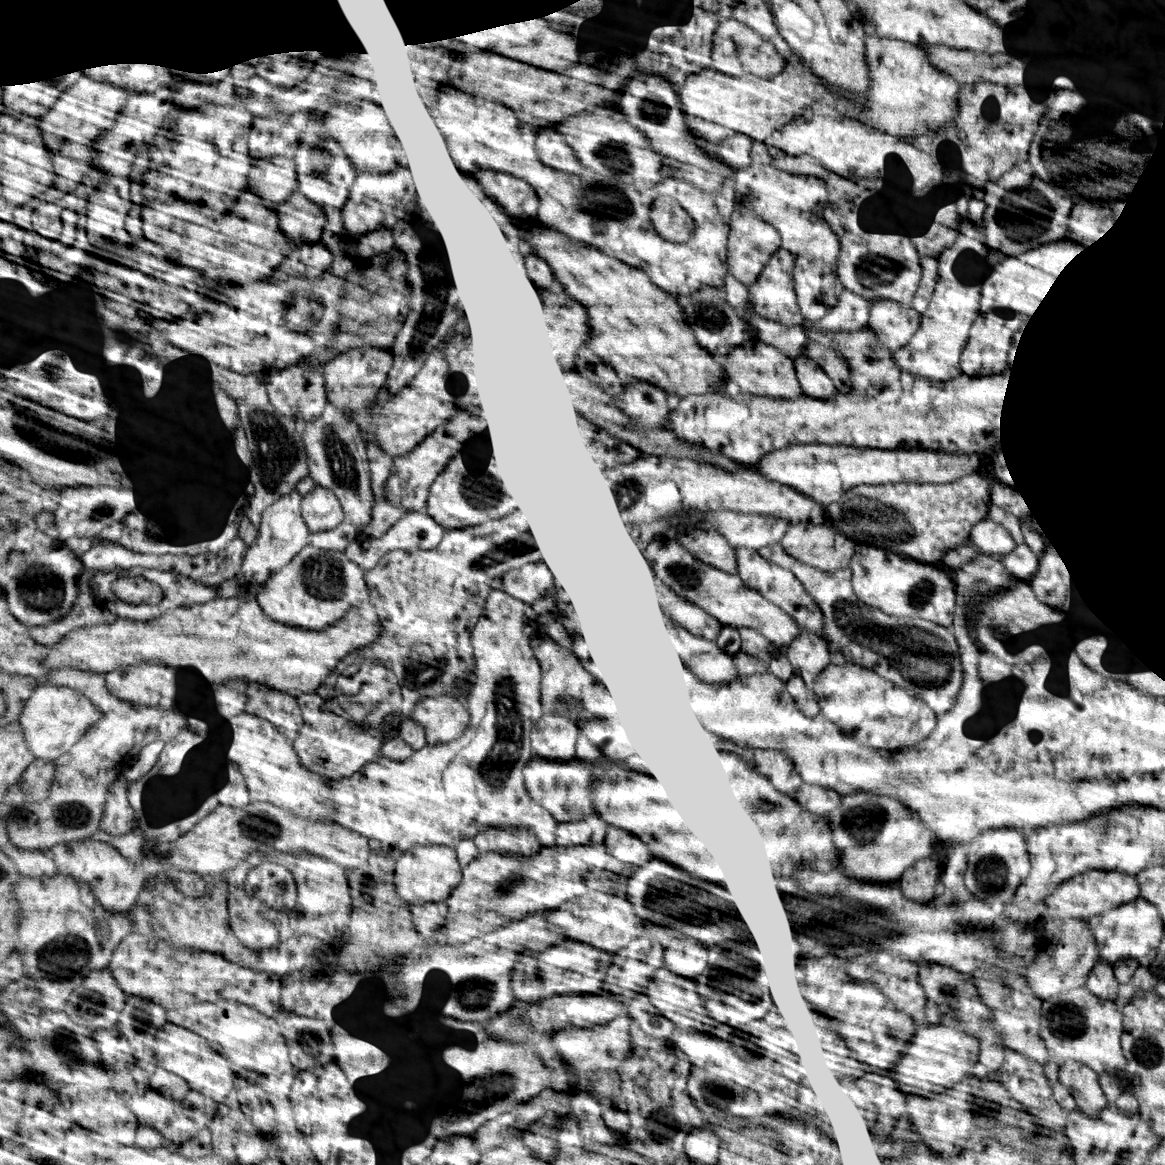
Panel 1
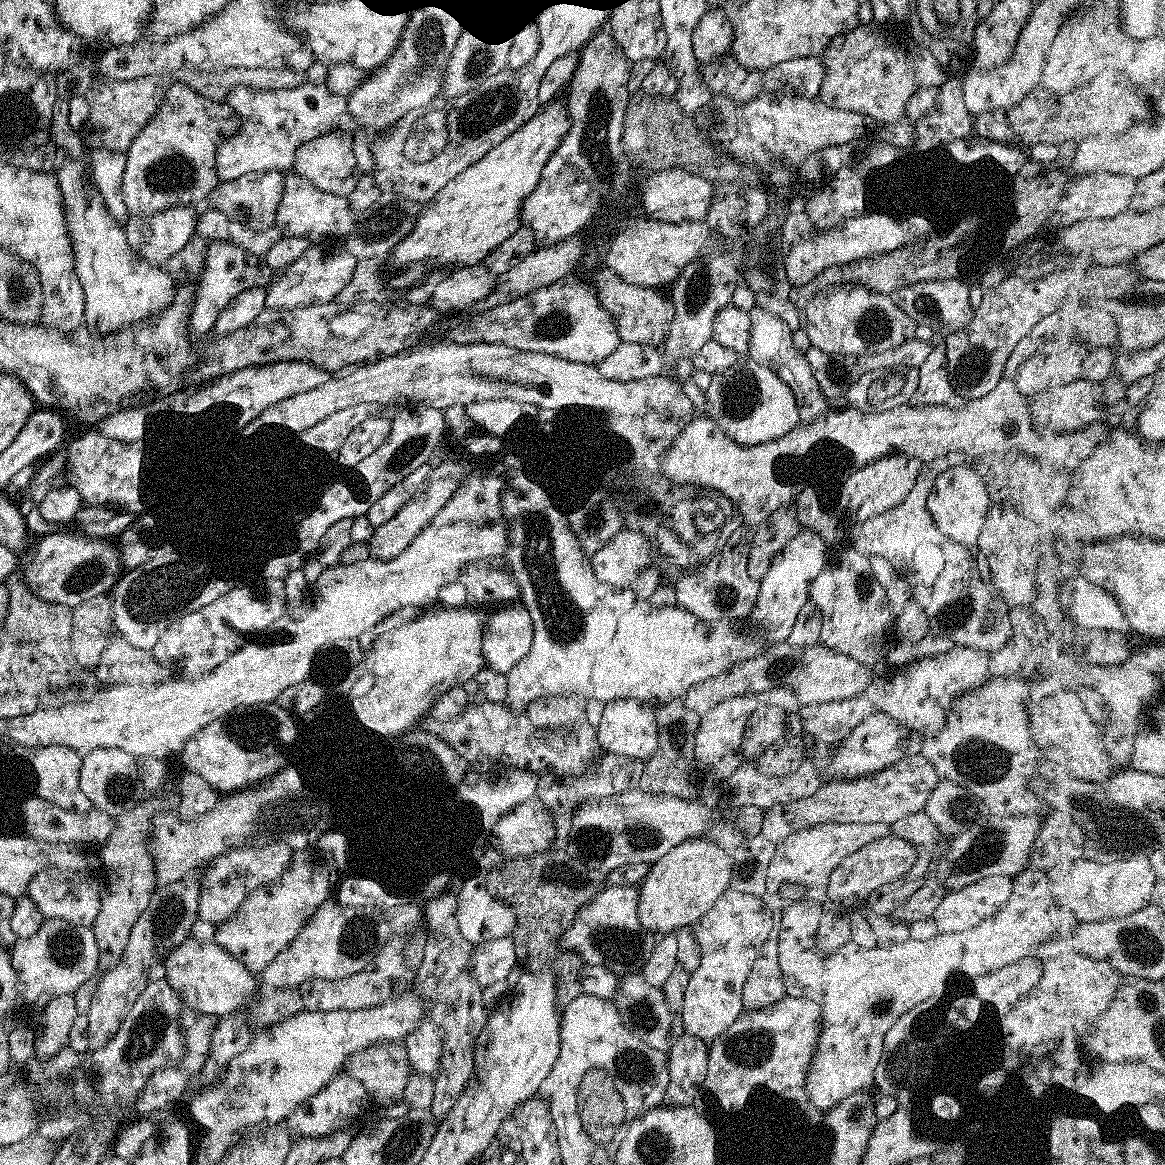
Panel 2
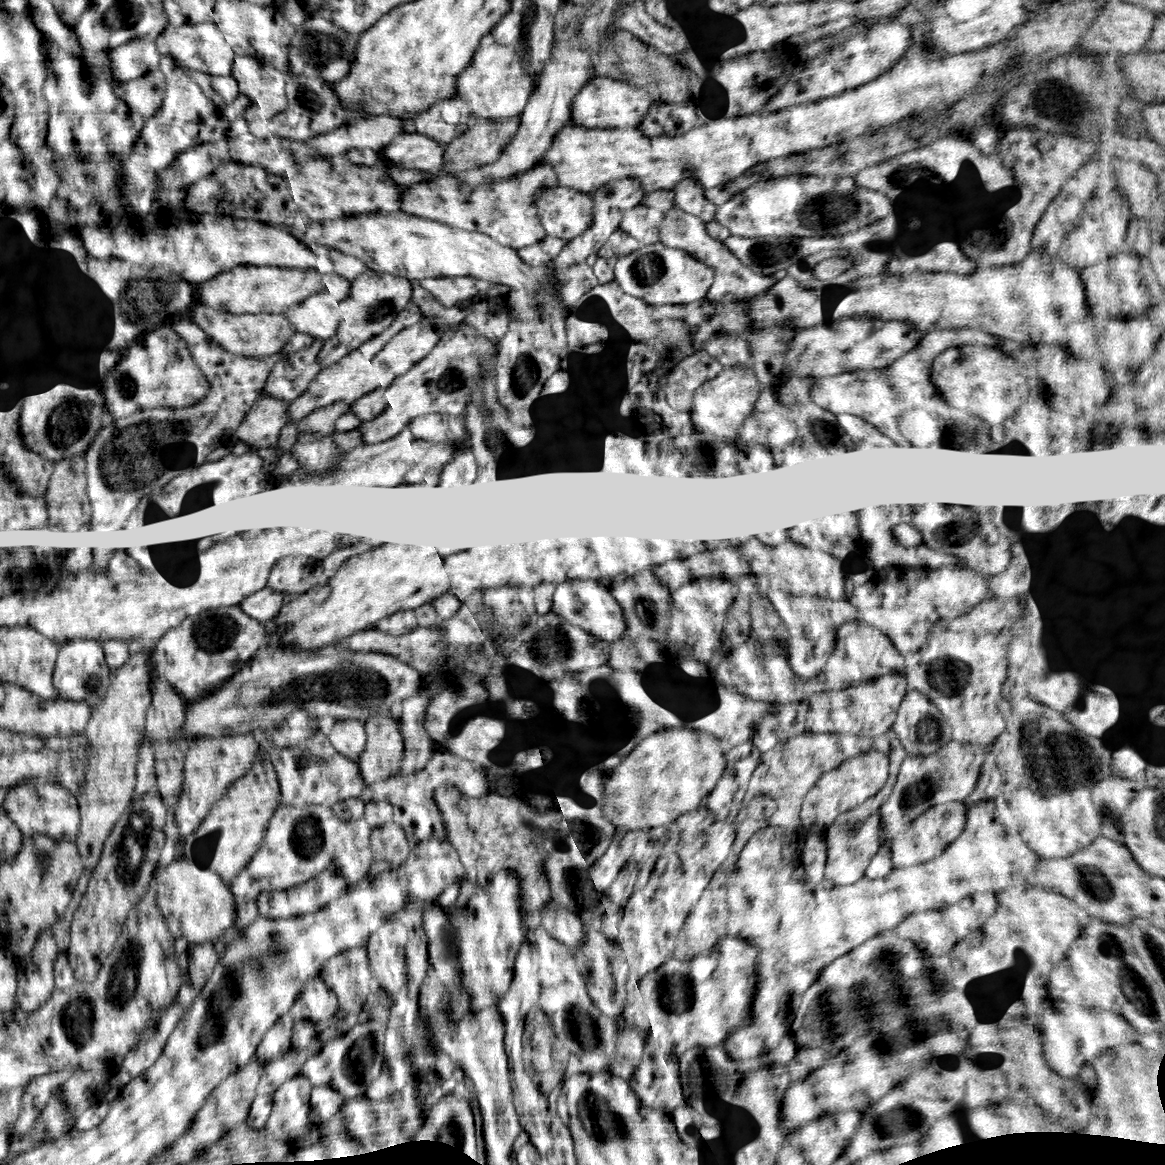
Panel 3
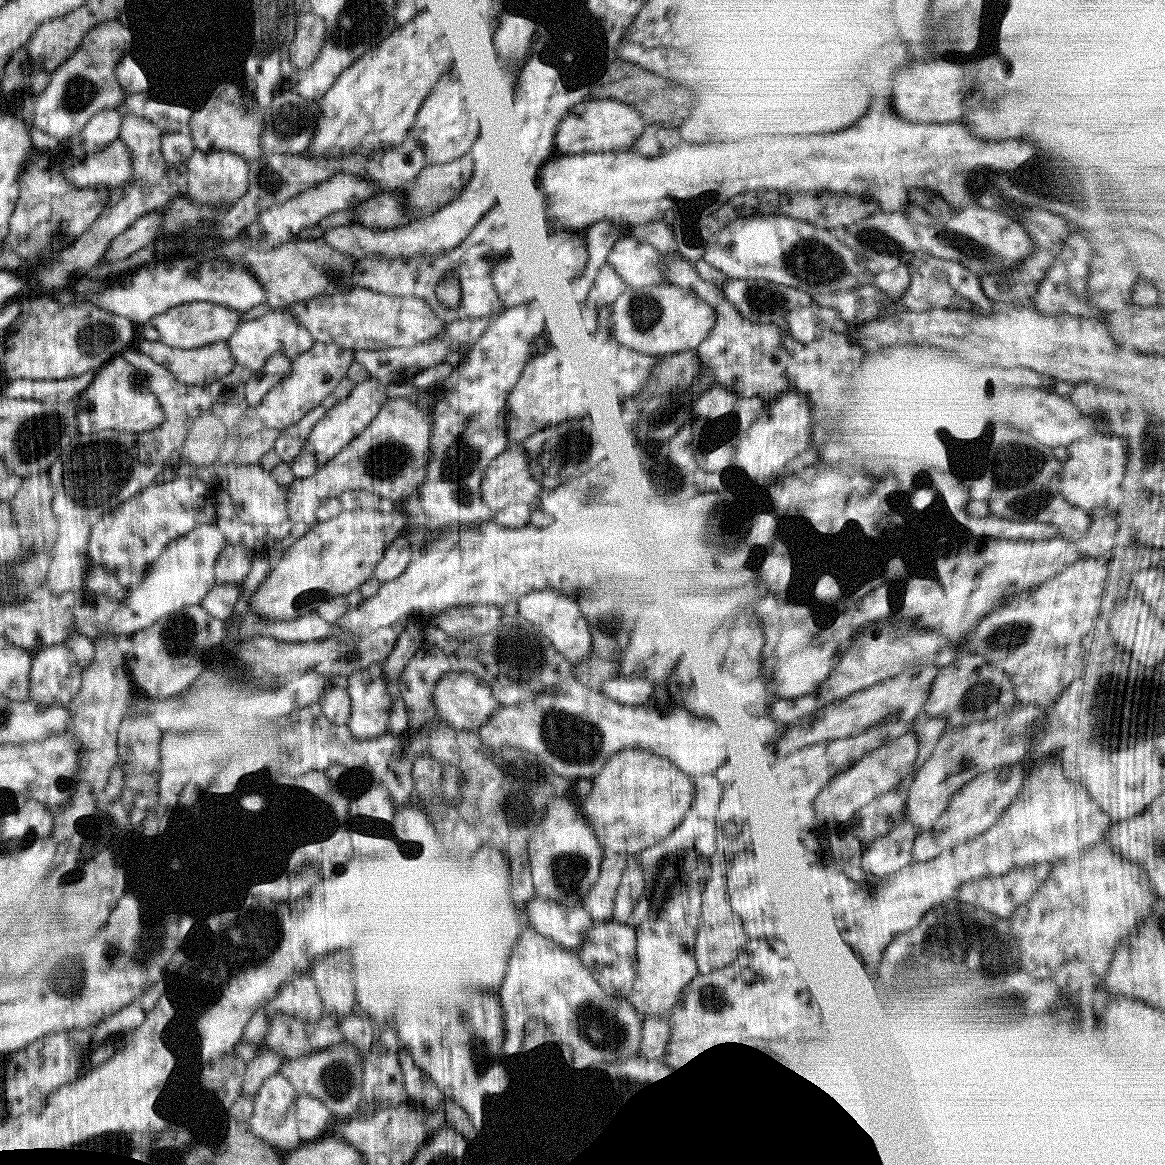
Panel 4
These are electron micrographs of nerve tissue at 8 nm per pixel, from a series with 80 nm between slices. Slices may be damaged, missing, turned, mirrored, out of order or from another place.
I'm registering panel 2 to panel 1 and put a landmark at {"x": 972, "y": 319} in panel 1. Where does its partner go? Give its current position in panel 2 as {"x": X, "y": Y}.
{"x": 70, "y": 245}

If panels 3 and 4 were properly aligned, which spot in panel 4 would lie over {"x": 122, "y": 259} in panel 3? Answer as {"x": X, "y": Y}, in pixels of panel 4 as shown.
{"x": 86, "y": 309}

